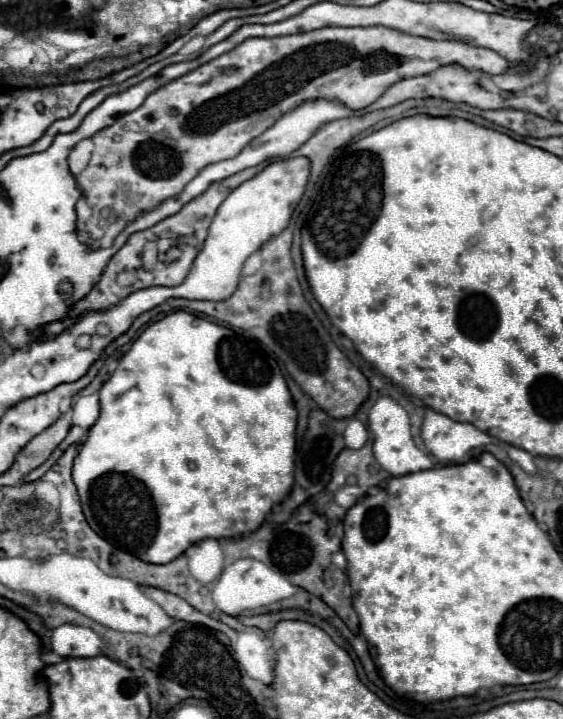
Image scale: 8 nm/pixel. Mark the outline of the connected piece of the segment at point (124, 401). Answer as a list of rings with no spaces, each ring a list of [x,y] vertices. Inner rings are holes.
[[[177,310],[165,316],[159,322],[153,322],[131,346],[131,350],[121,358],[113,376],[99,390],[101,414],[99,420],[91,426],[87,440],[83,442],[75,466],[73,466],[73,482],[81,496],[83,514],[89,526],[105,538],[111,546],[137,556],[143,562],[151,564],[167,564],[181,556],[191,544],[205,538],[237,538],[251,534],[261,528],[267,514],[275,504],[291,492],[293,488],[293,472],[295,472],[295,428],[297,428],[297,410],[293,398],[289,394],[287,382],[281,374],[281,368],[273,356],[273,352],[255,338],[237,334],[229,328],[223,328],[215,322],[203,320],[185,310]],[[155,424],[165,424],[157,430],[157,446],[155,446]]]

